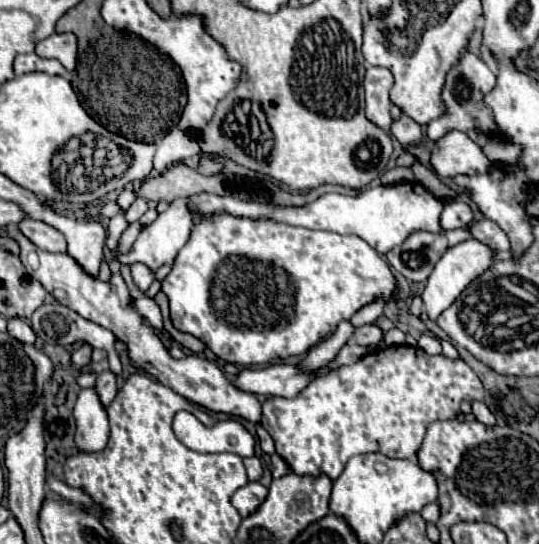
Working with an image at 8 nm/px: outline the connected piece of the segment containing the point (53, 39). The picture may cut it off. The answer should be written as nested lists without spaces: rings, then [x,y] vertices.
[[[54,33],[54,35],[36,43],[36,55],[44,57],[44,59],[58,59],[66,67],[66,71],[74,71],[76,47],[78,45],[74,45],[72,33],[64,33],[64,35]]]

